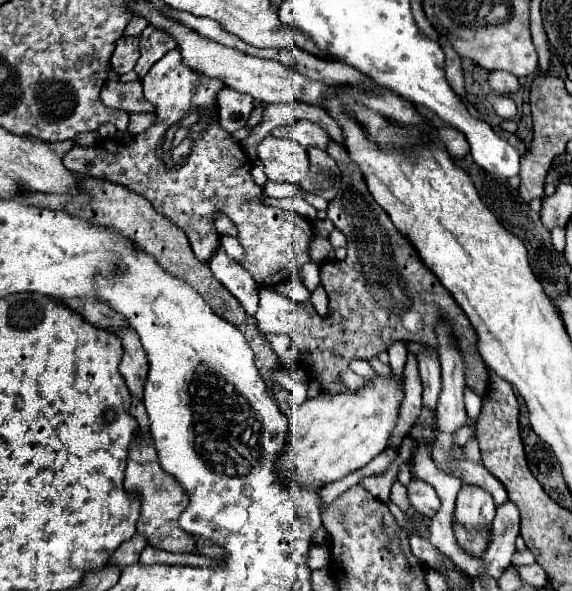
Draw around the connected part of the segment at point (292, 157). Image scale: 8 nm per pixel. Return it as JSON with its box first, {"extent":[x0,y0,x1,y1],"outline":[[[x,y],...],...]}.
{"extent":[257,136,309,184],"outline":[[[267,136],[257,146],[257,154],[265,164],[267,178],[273,182],[299,184],[309,170],[307,150],[291,138]]]}

